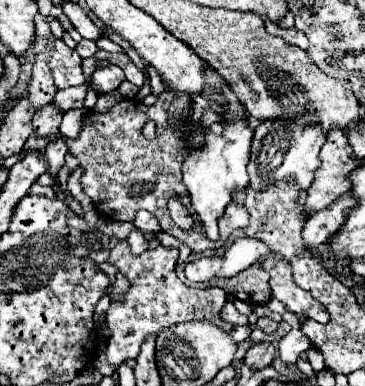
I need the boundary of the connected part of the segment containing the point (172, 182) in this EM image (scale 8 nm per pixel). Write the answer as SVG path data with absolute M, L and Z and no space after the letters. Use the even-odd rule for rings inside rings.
M165 91L157 97L157 103L151 107L143 105L137 99L125 99L119 105L115 105L109 113L91 111L83 121L81 135L77 139L67 139L67 137L63 139L69 145L69 151L81 161L81 167L85 171L81 177L83 191L93 199L101 217L111 221L133 221L135 213L139 209L145 209L159 219L163 233L177 237L181 243L189 245L193 253L199 253L209 247L221 247L235 229L247 225L249 213L243 205L231 201L225 215L219 219L221 237L217 241L209 241L203 225L199 223L189 231L183 231L173 223L167 209L167 201L171 197L179 197L185 207L191 205L191 197L181 181L183 179L181 163L187 155L183 135L187 135L187 129L169 127L167 109L173 103L173 99L175 93ZM147 121L155 121L157 125L157 135L153 139L145 139L141 133Z

